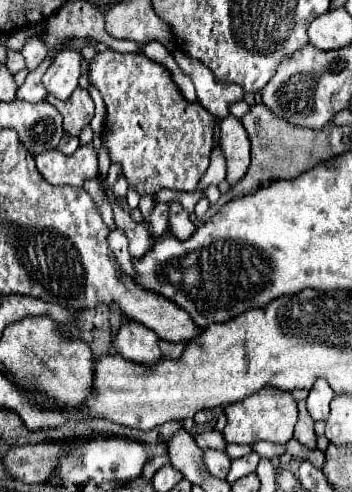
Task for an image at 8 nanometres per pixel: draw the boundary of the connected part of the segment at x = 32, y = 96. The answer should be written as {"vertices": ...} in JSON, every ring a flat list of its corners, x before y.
{"vertices":[[45,58,33,72,27,74,25,82,17,88,17,98,19,100,25,100,25,102,39,102,47,96,47,90,43,88,43,82,41,82,41,76,45,74,45,70,49,68,51,64,51,58]]}

